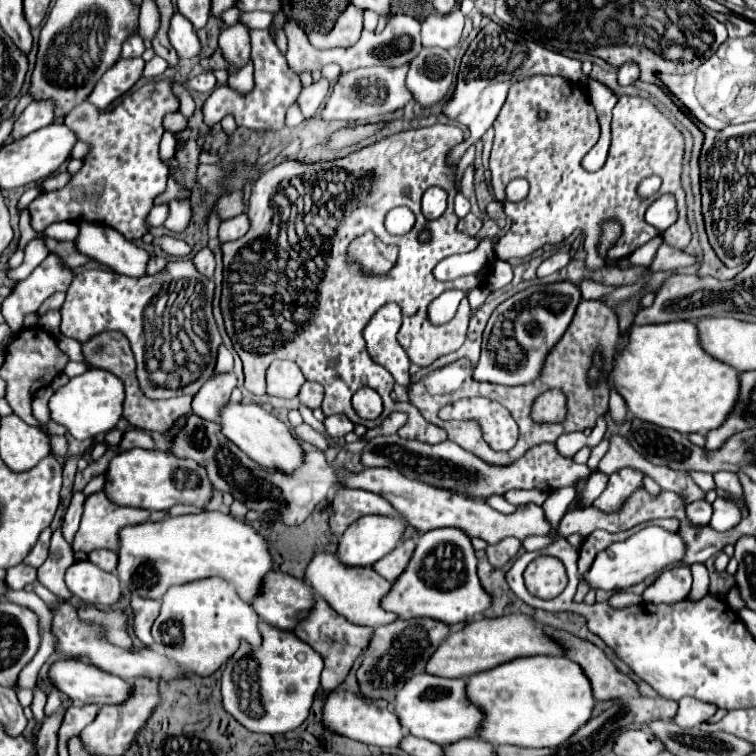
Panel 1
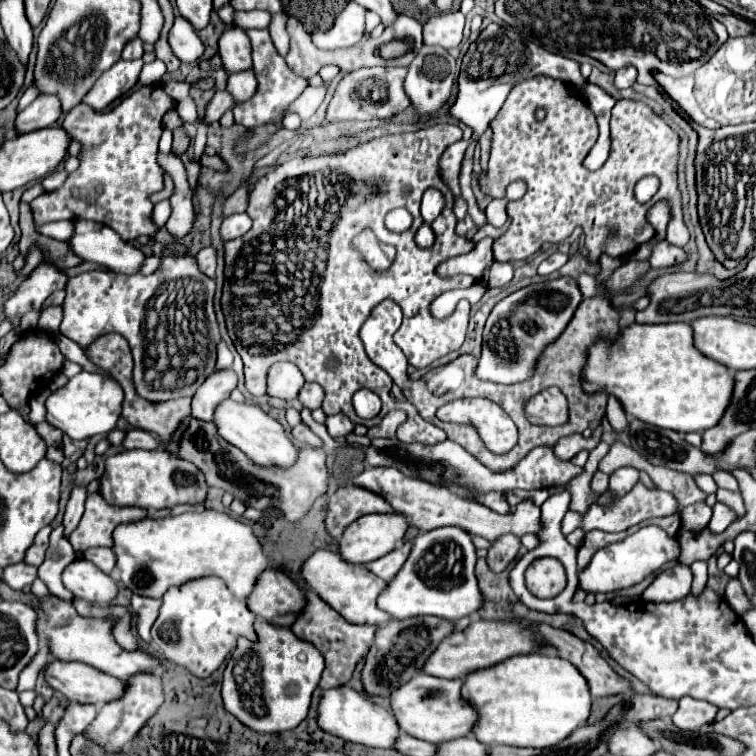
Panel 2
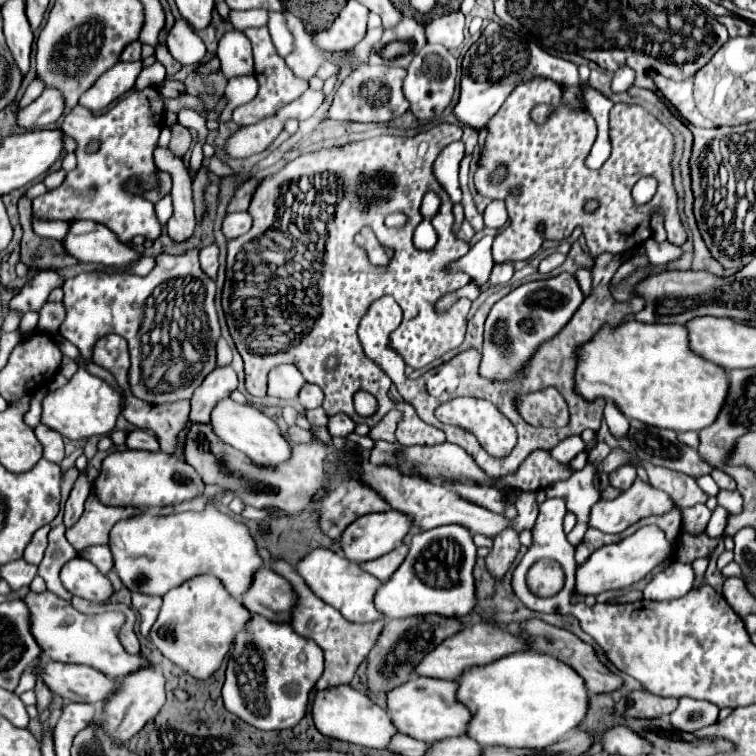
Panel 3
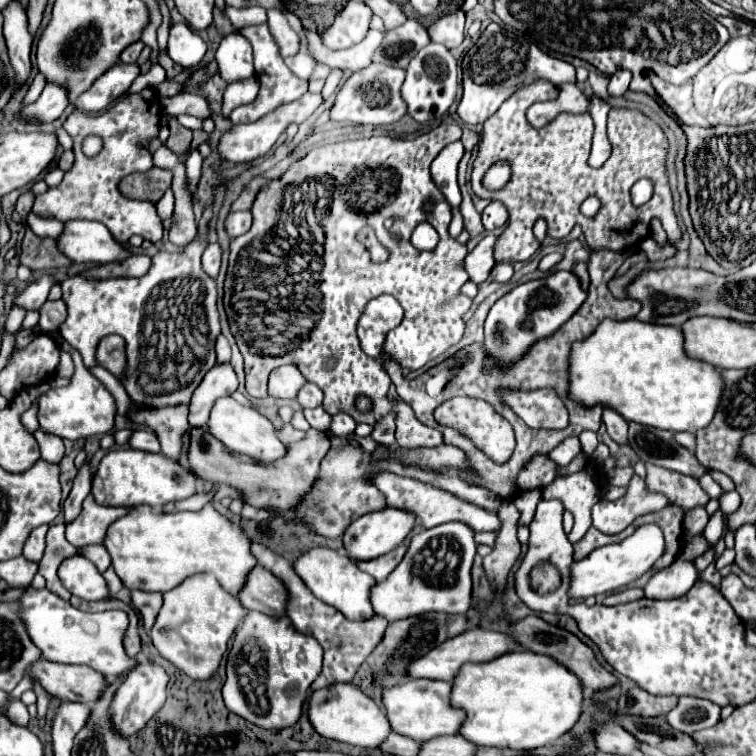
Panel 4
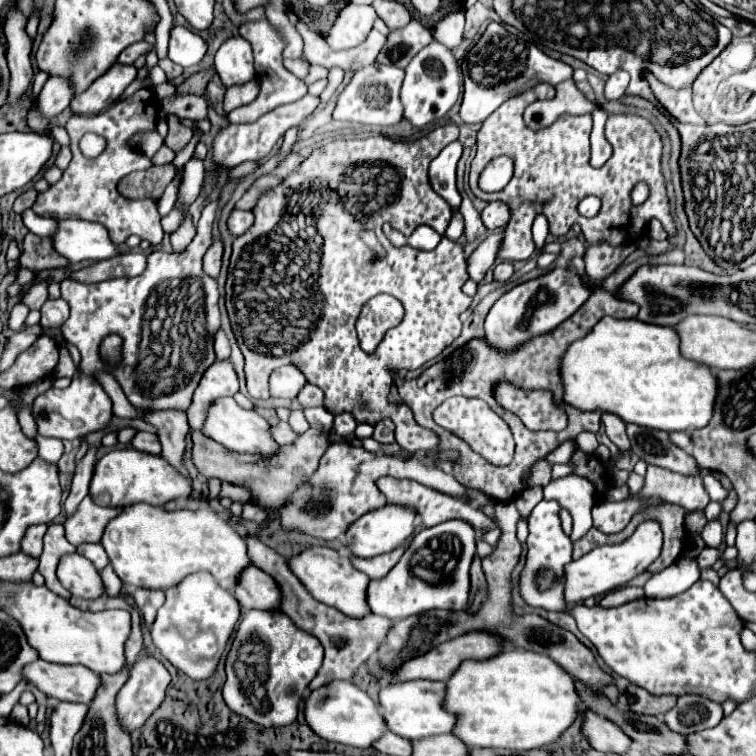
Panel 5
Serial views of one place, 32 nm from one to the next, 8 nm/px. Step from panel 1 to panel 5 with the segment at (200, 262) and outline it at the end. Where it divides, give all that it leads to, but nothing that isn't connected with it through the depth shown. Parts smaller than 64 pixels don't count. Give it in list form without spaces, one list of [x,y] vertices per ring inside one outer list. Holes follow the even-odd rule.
[[[214,242],[204,254],[204,272],[208,276],[216,278],[218,272],[220,272],[220,260],[222,260],[222,244]]]

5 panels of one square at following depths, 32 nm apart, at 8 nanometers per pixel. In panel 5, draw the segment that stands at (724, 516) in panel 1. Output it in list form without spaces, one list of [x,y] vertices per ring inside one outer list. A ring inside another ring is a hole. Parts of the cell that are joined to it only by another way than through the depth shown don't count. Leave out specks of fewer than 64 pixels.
[[[716,518],[716,520],[708,522],[700,536],[704,538],[706,546],[718,548],[718,546],[720,546],[720,542],[722,542],[722,538],[724,538],[724,528],[722,528],[722,524],[720,524],[720,518]]]

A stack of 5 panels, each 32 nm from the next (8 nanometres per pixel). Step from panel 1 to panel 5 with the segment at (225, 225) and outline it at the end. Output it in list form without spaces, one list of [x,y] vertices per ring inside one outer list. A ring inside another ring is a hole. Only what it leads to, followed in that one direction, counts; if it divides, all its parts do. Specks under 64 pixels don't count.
[[[232,210],[230,218],[228,218],[228,230],[232,232],[232,236],[242,236],[254,222],[252,212],[244,212],[244,210]]]

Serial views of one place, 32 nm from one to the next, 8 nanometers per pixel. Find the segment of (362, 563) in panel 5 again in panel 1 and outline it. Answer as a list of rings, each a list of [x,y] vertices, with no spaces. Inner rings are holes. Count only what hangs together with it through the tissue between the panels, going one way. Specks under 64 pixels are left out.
[[[404,540],[400,546],[396,546],[388,556],[384,556],[384,560],[378,560],[378,564],[374,564],[376,572],[380,572],[382,576],[386,576],[386,580],[398,580],[400,574],[406,570],[412,554],[416,548],[416,540]]]

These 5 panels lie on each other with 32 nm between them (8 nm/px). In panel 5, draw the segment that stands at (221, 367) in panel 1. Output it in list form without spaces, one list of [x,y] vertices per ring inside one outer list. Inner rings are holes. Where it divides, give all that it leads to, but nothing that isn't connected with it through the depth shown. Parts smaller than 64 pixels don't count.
[[[218,330],[218,334],[216,334],[214,350],[216,350],[218,360],[228,360],[230,358],[230,344],[228,344],[228,338],[226,338],[226,334],[222,330]]]

